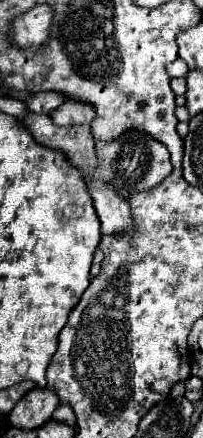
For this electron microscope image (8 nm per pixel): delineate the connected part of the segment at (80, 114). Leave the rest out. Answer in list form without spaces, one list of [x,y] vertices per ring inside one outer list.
[[[66,100],[62,106],[58,106],[54,112],[50,112],[50,118],[60,124],[60,126],[70,126],[70,124],[82,124],[82,122],[92,122],[94,118],[94,110],[92,106],[88,106],[88,102],[76,102]]]

